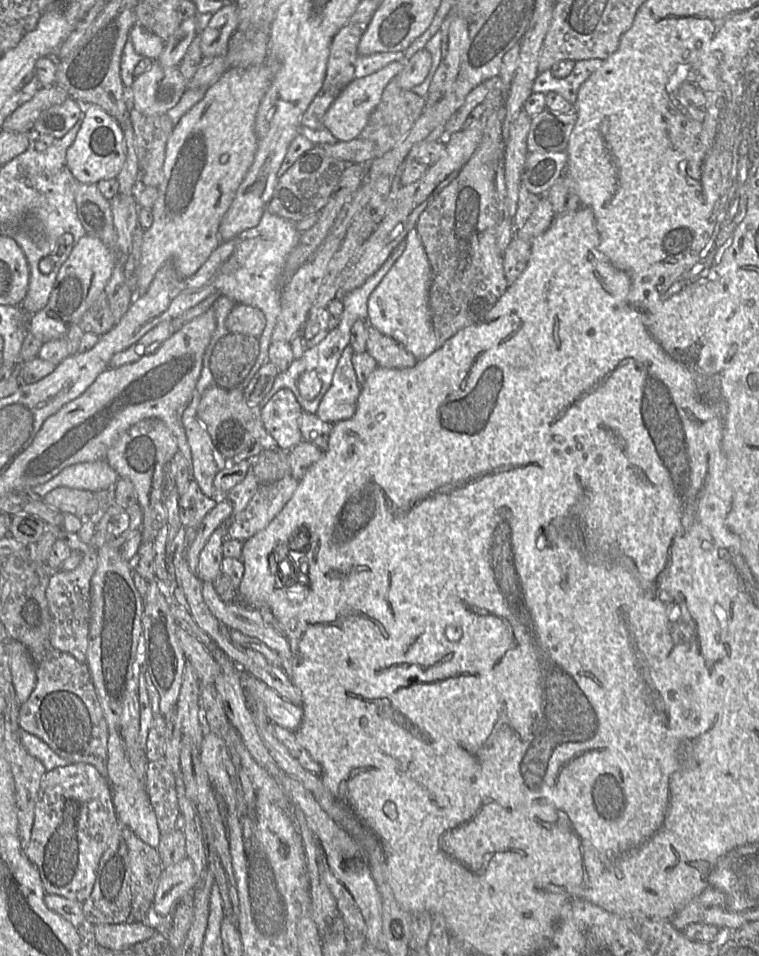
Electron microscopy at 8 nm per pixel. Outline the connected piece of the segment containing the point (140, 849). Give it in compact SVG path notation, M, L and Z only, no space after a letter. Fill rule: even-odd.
M129 828L123 829L123 839L128 848L131 871L131 916L130 921L146 923L153 906L155 889L163 871L158 850L139 839Z

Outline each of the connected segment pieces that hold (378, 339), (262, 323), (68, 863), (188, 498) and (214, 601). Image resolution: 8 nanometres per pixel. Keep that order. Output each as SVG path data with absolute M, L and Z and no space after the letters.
M367 324L366 352L371 355L378 366L385 368L403 369L416 365L418 360L405 347Z
M236 303L227 316L225 325L230 333L259 337L266 326L266 318L260 309Z
M70 764L47 771L35 804L35 816L25 854L37 867L46 894L84 903L91 895L100 859L118 828L109 782L90 764Z
M190 478L187 488L178 499L178 513L186 529L197 529L205 515L215 507L219 498L210 498L203 494L197 482Z
M202 582L202 596L210 612L226 627L242 634L257 638L275 651L285 674L292 675L292 653L285 635L266 622L259 609L248 607L239 602L223 602L216 593L213 583Z

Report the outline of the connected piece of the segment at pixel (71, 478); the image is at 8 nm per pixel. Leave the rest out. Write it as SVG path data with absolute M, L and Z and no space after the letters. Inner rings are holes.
M106 459L83 462L63 469L46 483L32 488L35 494L44 497L57 487L69 487L93 493L112 489L119 476Z

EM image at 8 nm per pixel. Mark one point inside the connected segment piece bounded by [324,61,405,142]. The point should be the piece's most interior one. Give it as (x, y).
(348, 115)

